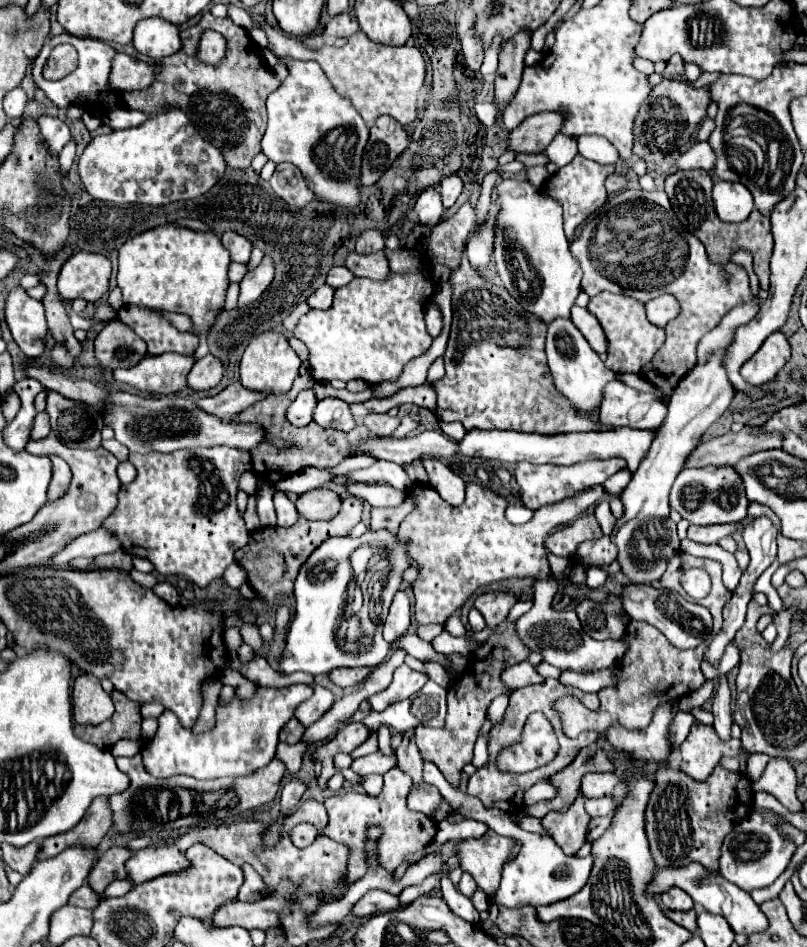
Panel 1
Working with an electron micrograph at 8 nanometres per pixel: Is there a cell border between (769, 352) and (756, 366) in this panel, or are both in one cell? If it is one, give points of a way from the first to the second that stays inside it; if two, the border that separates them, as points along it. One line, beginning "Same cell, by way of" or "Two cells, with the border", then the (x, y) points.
Same cell, by way of (762, 360)

